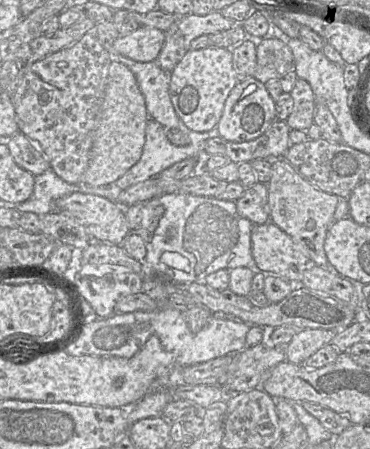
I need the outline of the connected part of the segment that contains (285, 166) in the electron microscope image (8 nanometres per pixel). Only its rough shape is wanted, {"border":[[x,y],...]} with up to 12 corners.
{"border":[[272,160],[270,221],[322,268],[342,197]]}

